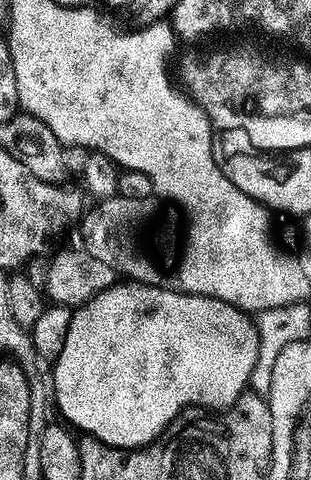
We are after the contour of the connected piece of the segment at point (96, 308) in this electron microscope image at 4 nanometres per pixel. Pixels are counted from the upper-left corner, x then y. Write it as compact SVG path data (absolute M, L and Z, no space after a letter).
M120 283L73 310L66 345L52 371L52 391L65 424L108 447L139 449L155 444L187 403L205 403L220 413L245 394L260 352L253 316L214 297L168 290L167 286Z

